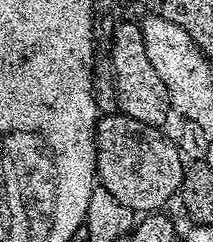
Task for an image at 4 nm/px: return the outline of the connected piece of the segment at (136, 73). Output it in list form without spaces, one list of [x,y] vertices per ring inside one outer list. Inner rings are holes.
[[[124,20],[119,23],[117,32],[113,32],[113,40],[109,47],[116,80],[116,96],[119,98],[119,110],[133,116],[133,120],[141,120],[141,124],[162,127],[167,114],[172,113],[169,92],[165,88],[161,76],[157,76],[153,63],[149,60],[149,52],[145,52],[145,36],[142,25],[138,21]]]

